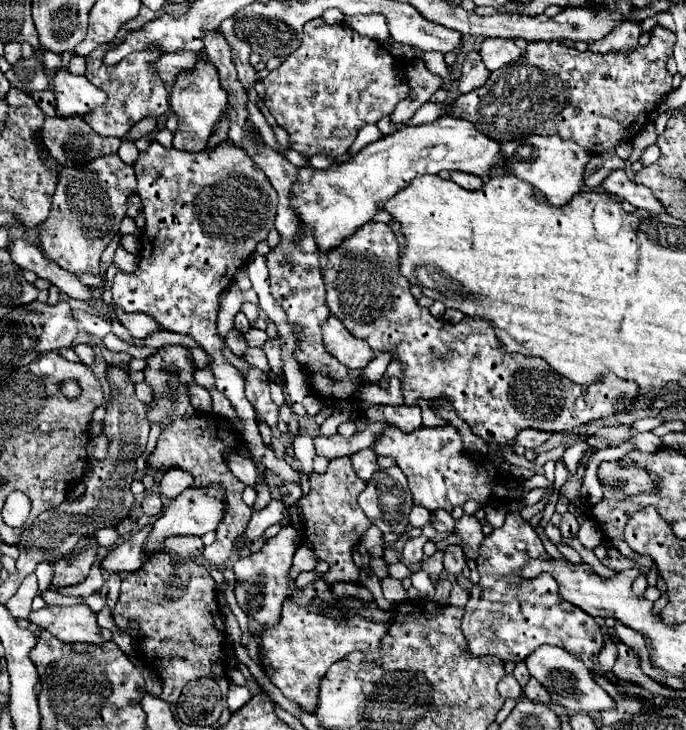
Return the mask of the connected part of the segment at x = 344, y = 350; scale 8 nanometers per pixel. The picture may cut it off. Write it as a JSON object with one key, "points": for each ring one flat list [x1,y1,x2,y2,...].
{"points":[[335,316,323,324,323,340,325,348,347,368,365,368,375,352,363,340,357,340]]}

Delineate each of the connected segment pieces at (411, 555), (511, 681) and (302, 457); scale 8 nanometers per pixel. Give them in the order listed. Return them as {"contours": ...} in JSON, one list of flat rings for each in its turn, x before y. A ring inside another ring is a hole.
{"contours":[[[419,536,419,538,413,538,413,540,407,540,403,550,401,550,401,562,411,566,411,564,417,564,423,560,423,544,427,542,425,536]],[[513,674,505,676,505,678,499,682,497,690,499,690,499,694,501,694,505,700,507,700,507,698,513,698,513,700,521,700,521,696,523,696,523,690,521,690,519,682,513,678]],[[299,434,295,436,293,440,293,450,295,450,295,456,299,458,299,462,303,464,303,470,307,474,313,472,313,456,315,456,315,448,313,448,313,440,307,436,307,434]]]}

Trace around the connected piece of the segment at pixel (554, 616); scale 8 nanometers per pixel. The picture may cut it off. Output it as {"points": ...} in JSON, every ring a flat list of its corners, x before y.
{"points":[[509,512,505,526,493,530,481,544,477,562,481,580,479,586,471,588,471,598,465,606,461,624,471,656,487,654,497,656,503,662,523,662,529,652,543,644,551,644,577,654,591,672,597,670,603,674,597,666,597,658,591,658,597,656,603,646,603,632,599,624,581,608,561,600,561,596,557,596,557,582,547,572,535,580,525,580,521,576,521,568,533,558,551,560,535,528,521,520,519,512]]}

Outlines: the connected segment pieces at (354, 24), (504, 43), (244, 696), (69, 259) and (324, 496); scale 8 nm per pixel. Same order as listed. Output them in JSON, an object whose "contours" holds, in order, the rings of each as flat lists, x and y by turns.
{"contours":[[[367,14,367,16,351,16,345,18,345,24,353,30,357,30,361,36,373,38,381,44,389,40,389,24,385,22,385,16,379,14]],[[485,38,479,54,483,58,483,64,491,72,521,58,521,50,515,46,515,42,505,38]],[[229,684,229,694,227,694,227,706,231,712,239,710,247,700,251,698,251,692,247,686,237,686,237,684]],[[117,154,109,156,99,156,91,162,85,164,73,164,73,166,63,166,59,170,59,182,53,194,53,204,49,218,37,226,39,238,41,238,41,250,45,252,47,258,55,260,61,268,69,272,89,272,89,274,99,274,99,258,105,246,119,234,121,220,127,214,127,200,137,192,137,178,135,170,131,164,125,164]],[[349,456,333,458,325,474,311,474,309,494,297,500,297,506,303,516,303,540,311,546,317,560,329,564,329,570,323,574,327,584,339,582,359,582,359,566,353,562,353,548,359,542,361,534,371,526,371,520,361,512,357,496,365,490,365,482,353,472]]]}

